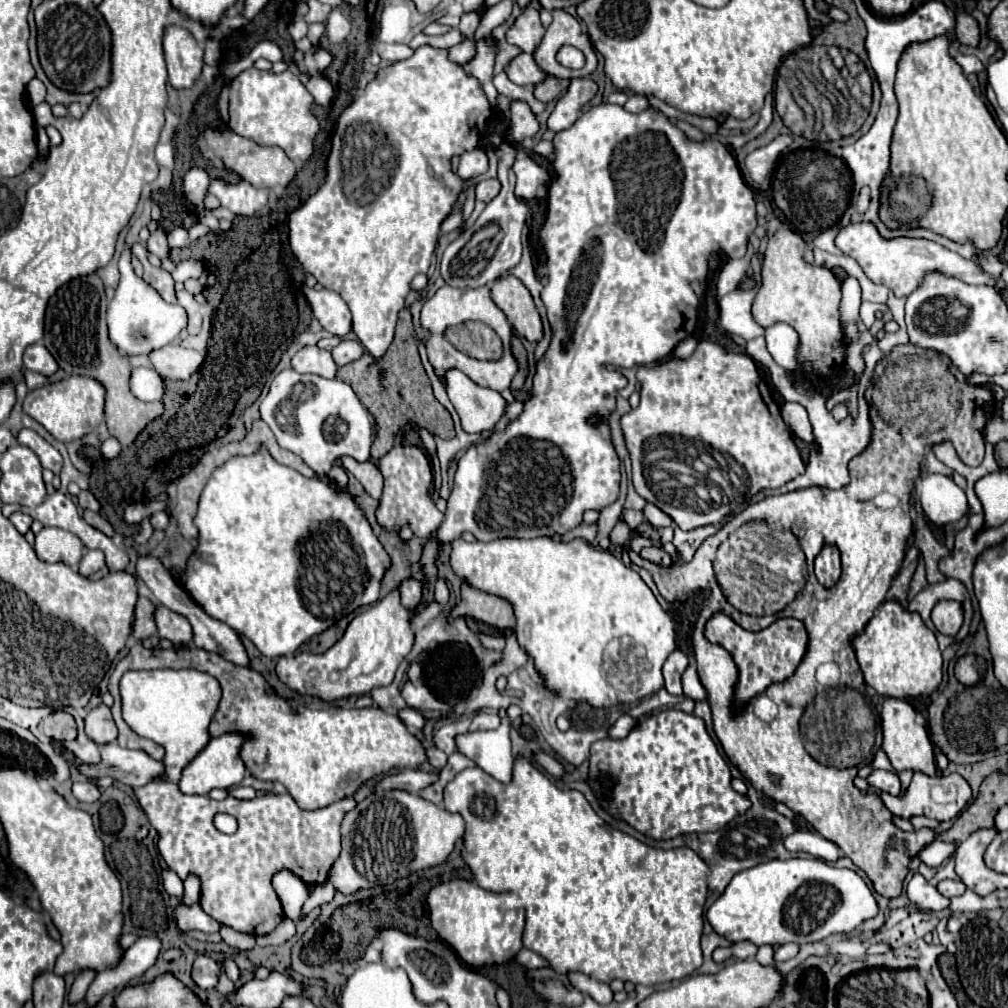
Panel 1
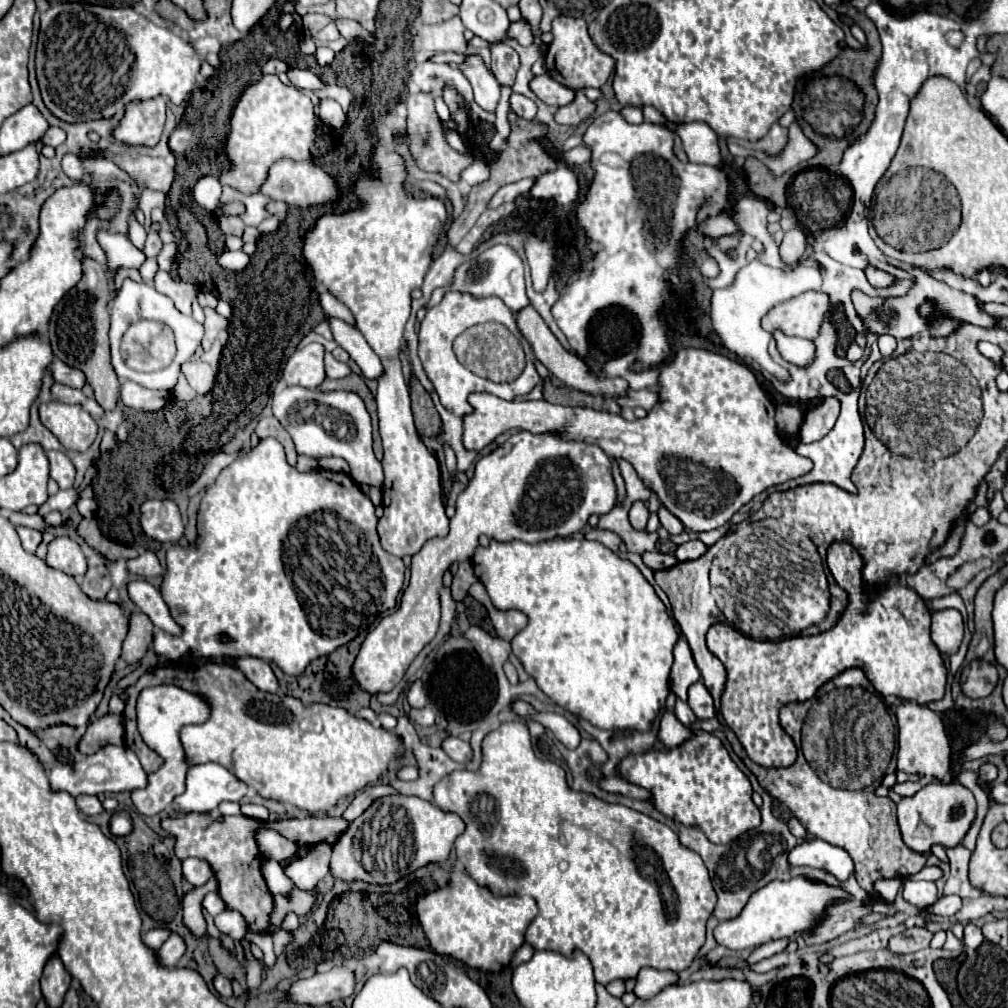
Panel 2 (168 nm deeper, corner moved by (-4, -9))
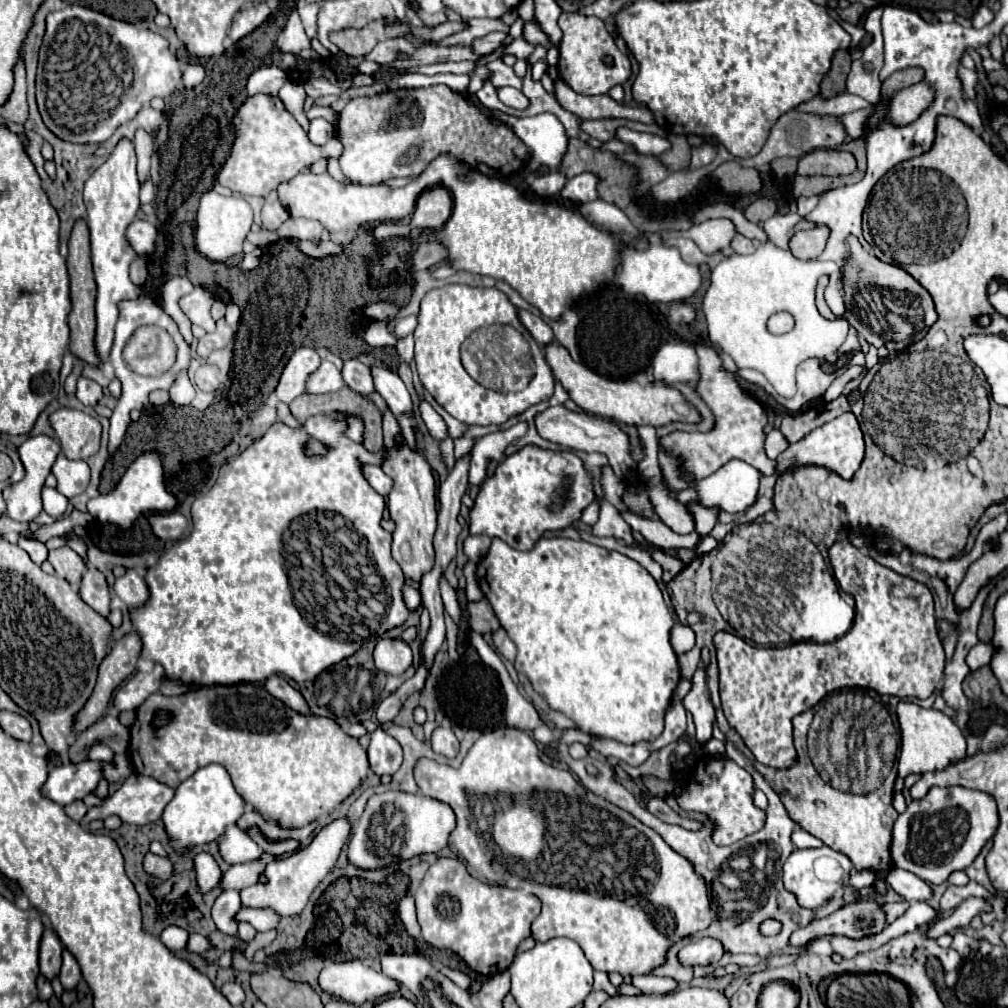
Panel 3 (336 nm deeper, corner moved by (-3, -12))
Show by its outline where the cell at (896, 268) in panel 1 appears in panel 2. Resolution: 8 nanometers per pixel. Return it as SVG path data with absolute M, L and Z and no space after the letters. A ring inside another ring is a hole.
M866 268L866 276L868 276L868 282L876 288L882 288L882 286L888 286L894 278L882 270L876 270L876 268Z

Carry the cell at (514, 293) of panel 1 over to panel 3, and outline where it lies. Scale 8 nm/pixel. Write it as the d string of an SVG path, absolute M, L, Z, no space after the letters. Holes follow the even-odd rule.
M551 341L543 347L545 351L545 359L547 365L551 367L553 377L563 385L563 389L569 393L569 397L581 407L585 409L589 415L597 415L597 417L605 417L617 423L627 423L627 425L667 425L671 421L697 421L699 415L695 411L695 419L683 417L679 415L673 405L679 403L683 397L679 391L669 389L663 383L647 383L647 385L639 385L635 381L613 381L607 377L597 375L595 371L587 369L583 363L573 361L569 351L565 351L565 347L561 347L561 343Z

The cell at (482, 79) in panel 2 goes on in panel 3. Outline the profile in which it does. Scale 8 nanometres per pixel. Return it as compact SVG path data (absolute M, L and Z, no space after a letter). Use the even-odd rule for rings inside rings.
M491 109L491 117L509 129L531 151L531 171L539 165L555 169L567 151L567 135L561 121L553 113L539 113L535 117L513 117L499 109Z

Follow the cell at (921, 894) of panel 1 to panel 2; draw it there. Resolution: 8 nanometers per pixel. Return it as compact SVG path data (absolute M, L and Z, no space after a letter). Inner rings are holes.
M906 880L902 884L902 894L904 894L904 900L914 904L916 908L928 908L938 898L936 884L924 882L924 880Z

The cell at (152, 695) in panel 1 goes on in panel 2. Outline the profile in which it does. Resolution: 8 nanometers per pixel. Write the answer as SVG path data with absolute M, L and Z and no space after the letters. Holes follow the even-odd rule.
M152 686L142 690L136 710L138 710L138 730L142 734L142 740L164 758L164 766L154 774L148 774L148 786L134 790L132 802L142 816L156 816L162 810L166 810L178 794L184 792L184 776L188 764L184 758L184 748L180 744L178 732L186 724L202 724L210 714L210 706L202 696L186 692L178 686Z

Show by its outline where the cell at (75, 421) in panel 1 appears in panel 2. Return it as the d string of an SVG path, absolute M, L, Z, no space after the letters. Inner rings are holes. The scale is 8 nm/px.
M56 400L40 404L40 420L66 450L74 452L88 450L98 434L98 426L88 412Z

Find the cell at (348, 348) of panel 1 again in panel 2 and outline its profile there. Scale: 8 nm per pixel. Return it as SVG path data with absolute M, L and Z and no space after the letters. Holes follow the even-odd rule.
M326 352L324 368L326 368L326 378L330 378L330 380L340 380L350 374L350 366L344 362L338 362L330 352Z

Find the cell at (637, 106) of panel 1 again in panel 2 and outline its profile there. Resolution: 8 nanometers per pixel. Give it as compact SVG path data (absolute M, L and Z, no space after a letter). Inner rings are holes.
M644 106L644 108L642 108L642 112L644 112L644 120L646 120L646 122L662 124L662 126L668 126L668 128L672 128L672 130L676 128L676 126L674 126L672 122L668 122L668 120L666 120L666 118L664 118L664 116L654 108L654 106Z

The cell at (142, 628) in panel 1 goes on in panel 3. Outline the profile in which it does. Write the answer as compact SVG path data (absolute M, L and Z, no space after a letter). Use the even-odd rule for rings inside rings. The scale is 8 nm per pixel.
M135 629L111 647L111 651L105 655L99 667L97 687L89 697L89 701L85 703L81 715L77 715L77 723L75 723L77 733L85 731L99 717L103 717L113 689L121 685L135 671L139 655L141 655L141 635Z

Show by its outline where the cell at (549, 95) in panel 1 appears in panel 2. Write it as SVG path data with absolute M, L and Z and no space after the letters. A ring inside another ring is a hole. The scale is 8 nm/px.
M582 90L576 92L576 100L564 108L558 108L556 112L556 122L560 124L568 124L568 126L576 126L580 122L584 122L588 116L592 116L596 110L596 104L590 102Z

